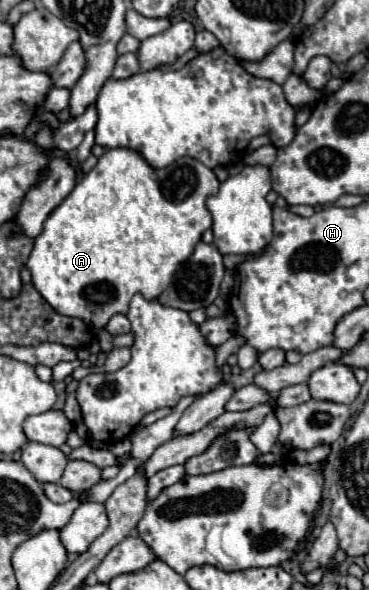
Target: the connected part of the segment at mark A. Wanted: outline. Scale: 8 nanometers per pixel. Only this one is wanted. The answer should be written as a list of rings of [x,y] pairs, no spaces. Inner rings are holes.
[[[112,148],[112,150],[106,150],[106,152],[98,158],[96,166],[94,166],[88,174],[84,174],[84,176],[78,180],[76,188],[68,194],[68,198],[64,198],[64,200],[60,202],[60,206],[56,206],[56,208],[48,214],[48,218],[44,220],[42,232],[36,236],[36,240],[34,240],[34,250],[32,250],[32,254],[30,254],[30,258],[28,258],[28,264],[26,264],[26,268],[28,268],[30,274],[32,274],[32,284],[34,284],[34,288],[44,296],[44,300],[46,300],[56,312],[60,312],[60,314],[64,314],[64,316],[80,318],[80,320],[84,320],[90,328],[104,328],[104,326],[108,324],[108,320],[110,320],[114,314],[126,314],[126,312],[128,312],[128,304],[130,304],[130,300],[132,300],[132,296],[134,296],[136,292],[142,292],[144,298],[152,300],[152,298],[158,298],[158,296],[168,288],[168,284],[172,282],[172,276],[174,276],[174,272],[178,270],[178,266],[180,266],[184,260],[188,260],[188,256],[192,256],[194,246],[200,242],[202,232],[212,226],[212,216],[210,216],[210,212],[206,210],[204,200],[206,200],[210,194],[216,194],[218,186],[220,186],[220,182],[218,182],[216,174],[214,174],[210,168],[206,168],[204,164],[200,164],[198,160],[188,158],[188,156],[180,158],[178,162],[174,162],[174,164],[168,166],[168,168],[156,170],[156,168],[152,168],[136,150],[132,150],[132,148]]]

